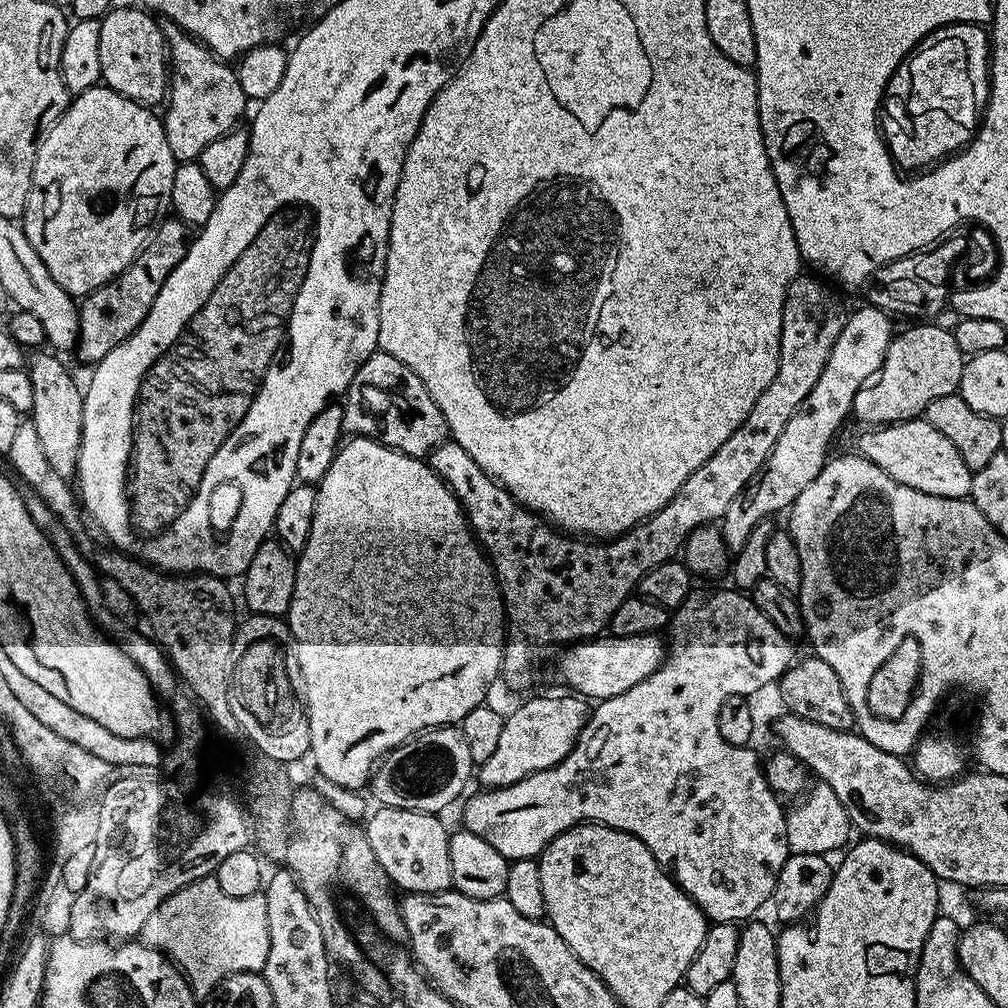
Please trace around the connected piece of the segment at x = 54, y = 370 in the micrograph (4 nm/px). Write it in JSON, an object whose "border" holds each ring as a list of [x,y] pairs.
{"border":[[[33,351],[26,360],[30,386],[34,386],[34,406],[30,413],[30,422],[34,430],[38,430],[38,439],[42,441],[42,454],[46,454],[50,470],[54,470],[56,476],[68,482],[75,477],[80,457],[84,392],[81,385],[79,388],[75,378],[68,373],[67,366],[60,361],[63,359],[51,351],[44,351]]]}

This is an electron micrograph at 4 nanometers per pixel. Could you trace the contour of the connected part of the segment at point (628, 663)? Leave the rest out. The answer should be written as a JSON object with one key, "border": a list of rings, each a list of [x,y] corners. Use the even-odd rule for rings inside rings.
{"border":[[[656,634],[647,636],[622,636],[619,638],[593,638],[585,640],[578,644],[565,647],[564,652],[560,656],[560,676],[569,684],[573,693],[579,694],[581,697],[587,698],[592,702],[601,700],[609,700],[618,694],[626,694],[626,690],[630,690],[630,686],[638,686],[638,682],[642,682],[646,678],[650,678],[650,674],[654,674],[659,670],[660,665],[664,663],[666,655],[666,644],[660,641],[661,637]]]}

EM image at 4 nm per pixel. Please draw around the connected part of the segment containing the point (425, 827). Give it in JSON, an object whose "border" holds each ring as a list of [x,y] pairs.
{"border":[[[401,808],[375,809],[377,812],[367,817],[366,831],[374,858],[382,866],[397,889],[405,888],[405,893],[447,892],[452,888],[450,870],[450,850],[448,849],[449,829],[444,829],[439,815],[430,812],[415,812]]]}

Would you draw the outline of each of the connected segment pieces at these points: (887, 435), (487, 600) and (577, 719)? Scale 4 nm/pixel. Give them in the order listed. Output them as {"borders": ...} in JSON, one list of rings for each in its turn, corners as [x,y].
{"borders":[[[[924,419],[903,420],[901,424],[885,424],[865,432],[868,433],[860,440],[859,455],[886,470],[886,474],[902,482],[902,486],[922,490],[922,494],[955,500],[965,499],[971,493],[974,474],[966,462],[962,462],[962,454],[958,454],[958,450],[950,446],[950,441]]],[[[365,436],[351,437],[339,445],[330,470],[320,480],[316,494],[314,522],[306,546],[298,553],[294,598],[288,607],[286,623],[296,640],[296,657],[300,667],[300,682],[304,703],[308,705],[310,722],[311,759],[316,759],[315,771],[338,786],[360,790],[371,781],[377,764],[390,750],[406,743],[418,732],[430,728],[459,725],[479,704],[489,698],[492,683],[498,680],[504,667],[506,617],[500,585],[492,572],[488,557],[478,547],[468,526],[464,507],[444,485],[442,478],[419,456],[407,456]]],[[[567,695],[536,696],[505,715],[498,747],[478,768],[478,780],[480,776],[481,782],[484,783],[481,785],[485,789],[505,788],[526,778],[531,772],[552,768],[568,757],[580,732],[588,723],[590,704],[579,695]]]]}

